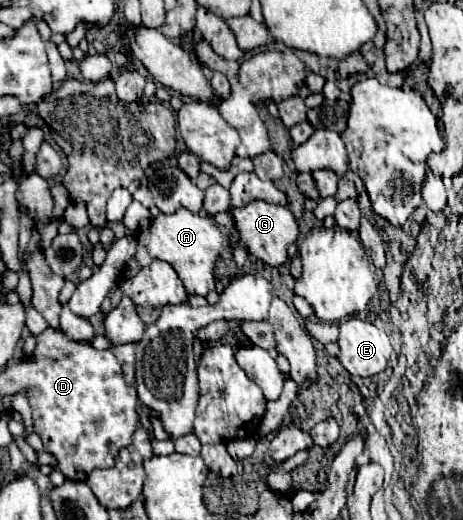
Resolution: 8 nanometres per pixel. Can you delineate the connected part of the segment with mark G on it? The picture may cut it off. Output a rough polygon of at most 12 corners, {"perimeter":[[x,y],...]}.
{"perimeter":[[255,200],[231,208],[249,254],[287,262],[299,234],[287,206]]}

